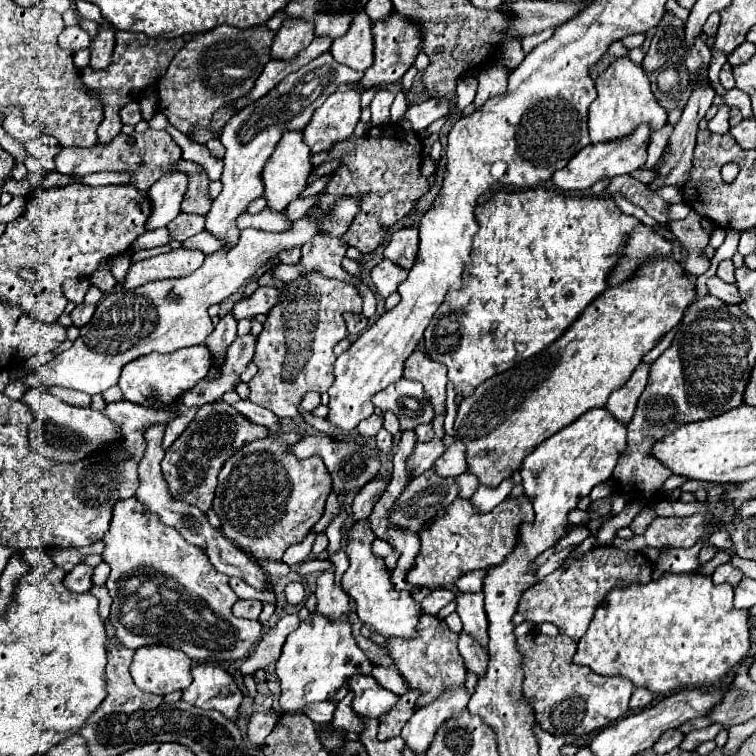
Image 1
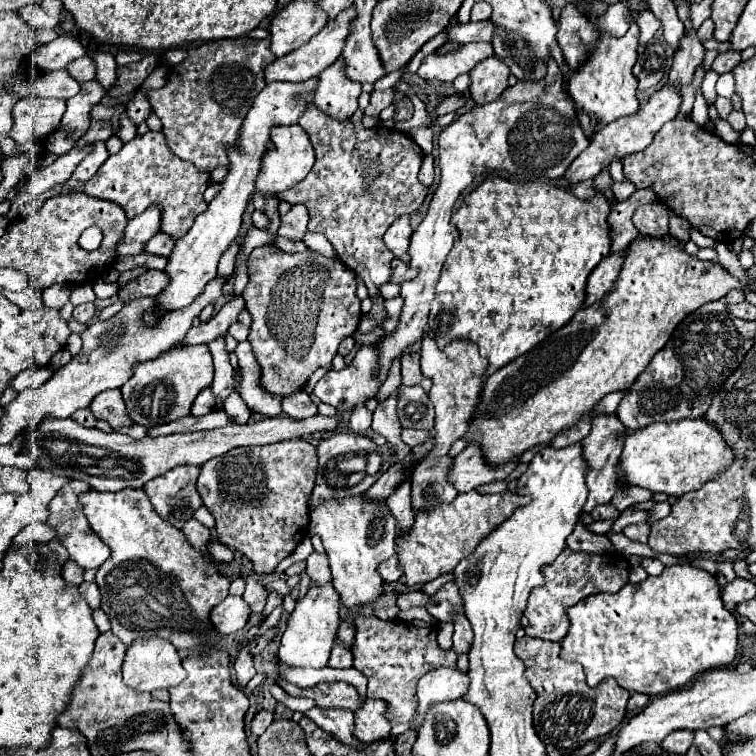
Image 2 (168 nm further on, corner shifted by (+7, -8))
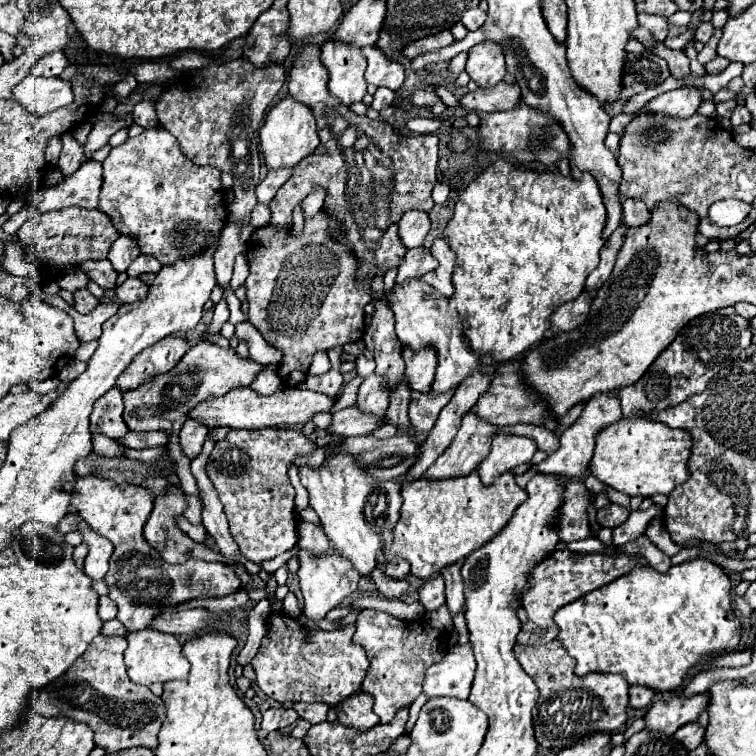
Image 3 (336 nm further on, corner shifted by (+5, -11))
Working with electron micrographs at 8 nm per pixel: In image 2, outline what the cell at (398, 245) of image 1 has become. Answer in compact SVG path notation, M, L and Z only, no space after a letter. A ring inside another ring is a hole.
M402 215L398 221L394 221L390 225L390 229L384 235L384 243L388 245L388 249L396 255L402 257L404 261L410 261L408 255L408 245L410 245L410 237L412 237L412 227L410 227L410 217Z

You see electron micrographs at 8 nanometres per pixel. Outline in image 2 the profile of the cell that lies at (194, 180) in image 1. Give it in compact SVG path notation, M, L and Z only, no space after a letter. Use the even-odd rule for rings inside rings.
M148 131L146 135L136 135L132 141L124 143L116 155L108 157L96 177L86 183L84 193L120 205L128 219L156 205L162 211L160 233L168 233L172 239L178 239L190 229L194 217L208 209L208 203L202 197L206 191L206 179L210 179L210 173L200 171L170 153L162 131Z

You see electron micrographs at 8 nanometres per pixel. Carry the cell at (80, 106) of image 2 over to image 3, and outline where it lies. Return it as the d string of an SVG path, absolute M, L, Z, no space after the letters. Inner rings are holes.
M74 130L62 134L62 136L60 136L60 142L62 142L62 152L60 152L58 168L62 170L64 176L70 176L70 174L76 172L76 168L84 162L84 148L82 148L82 144L76 140Z

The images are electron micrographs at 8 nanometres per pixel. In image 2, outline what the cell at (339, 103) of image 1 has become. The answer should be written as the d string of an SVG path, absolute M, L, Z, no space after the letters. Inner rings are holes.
M338 57L330 67L318 75L318 89L314 103L318 109L334 119L346 119L358 109L362 85L346 77L346 63Z

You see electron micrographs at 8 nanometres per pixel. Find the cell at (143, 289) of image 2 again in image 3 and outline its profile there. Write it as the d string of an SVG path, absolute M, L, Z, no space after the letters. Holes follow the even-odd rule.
M128 278L124 284L116 286L116 296L122 304L144 300L146 294L148 294L148 284L144 284L140 278Z

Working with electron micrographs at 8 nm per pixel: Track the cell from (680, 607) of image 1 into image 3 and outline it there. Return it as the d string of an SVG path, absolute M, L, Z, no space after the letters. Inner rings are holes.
M706 558L672 566L666 574L636 566L632 572L616 578L612 584L592 590L576 602L560 608L554 622L560 628L560 642L578 662L578 676L588 676L590 672L620 674L630 686L672 692L684 684L690 670L698 668L710 656L736 650L740 642L740 620L732 610L730 586L730 578L724 574L724 570Z

